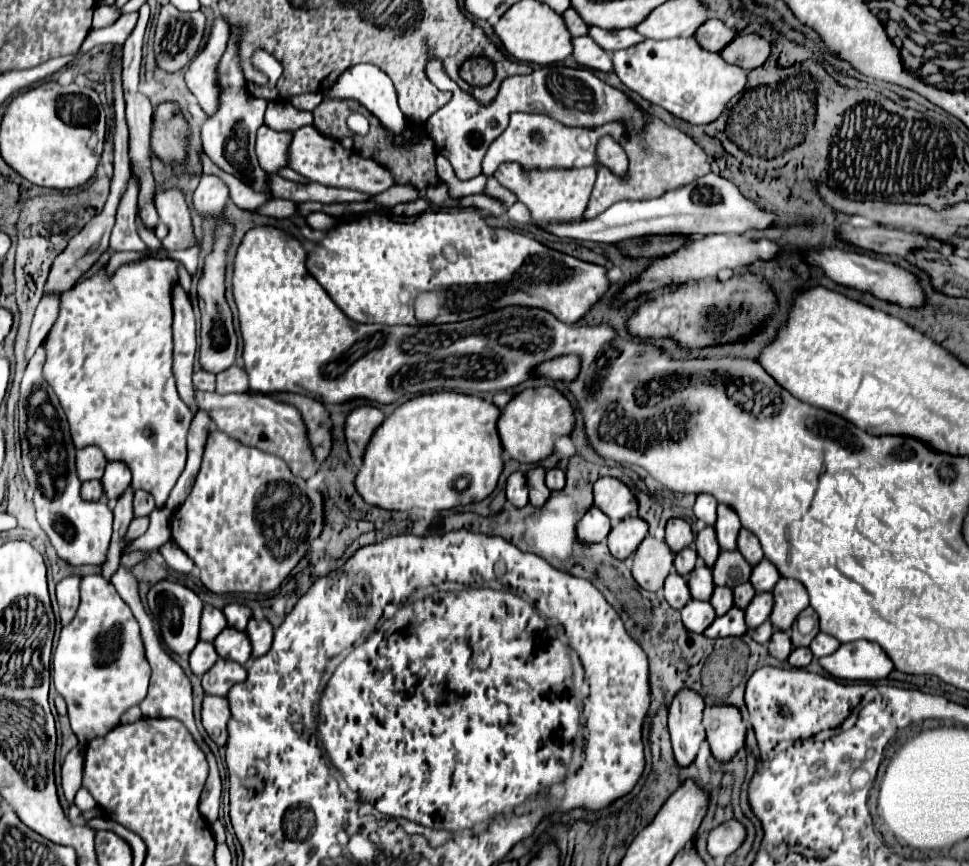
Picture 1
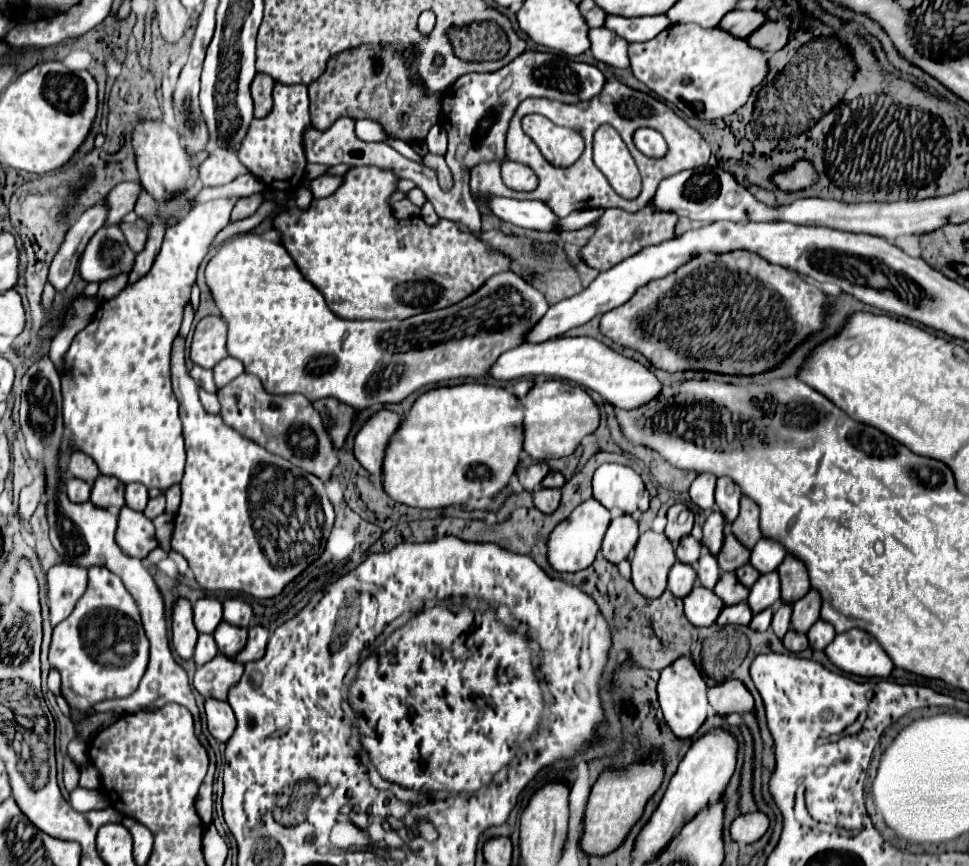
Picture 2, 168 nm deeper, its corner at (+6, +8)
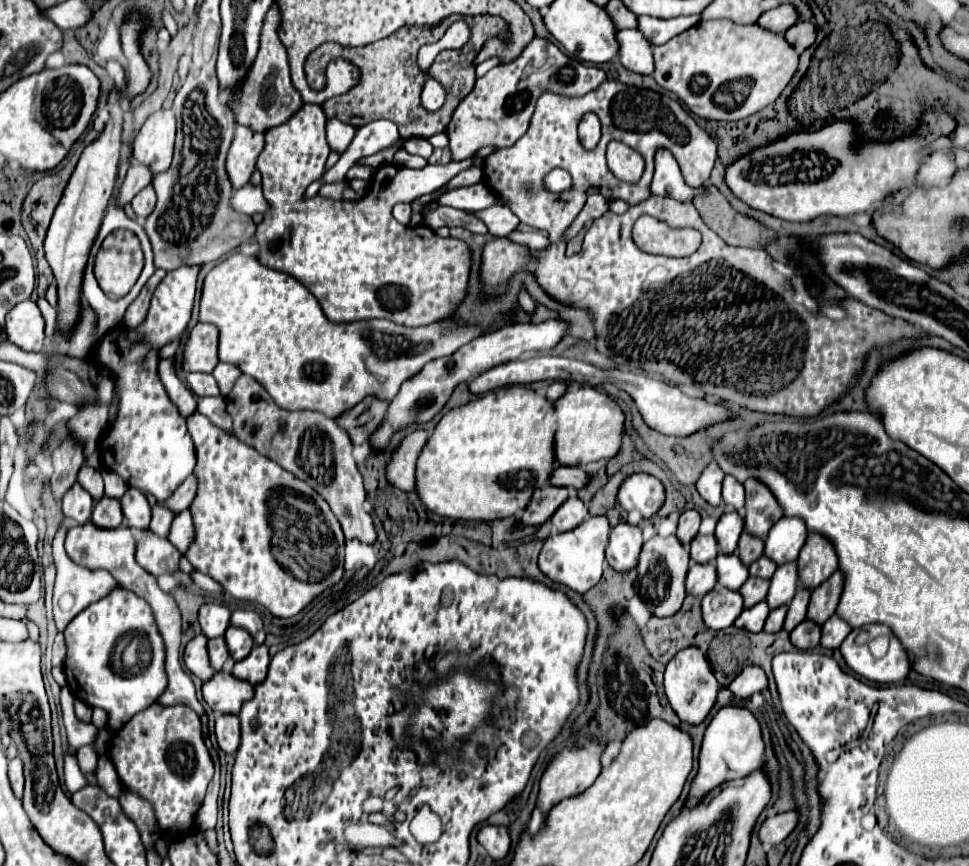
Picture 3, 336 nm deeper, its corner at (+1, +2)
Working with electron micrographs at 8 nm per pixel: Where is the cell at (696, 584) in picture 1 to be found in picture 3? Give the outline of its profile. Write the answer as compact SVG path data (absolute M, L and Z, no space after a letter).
M719 552L715 564L717 564L717 574L719 574L721 586L729 586L731 590L739 590L745 584L745 580L749 578L749 568L741 562L739 554Z

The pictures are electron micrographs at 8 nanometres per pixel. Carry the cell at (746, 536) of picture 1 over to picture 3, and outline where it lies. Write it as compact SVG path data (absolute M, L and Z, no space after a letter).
M749 478L749 482L743 482L745 486L745 528L749 534L765 538L773 522L777 522L783 516L783 508L773 496L773 492L757 478Z

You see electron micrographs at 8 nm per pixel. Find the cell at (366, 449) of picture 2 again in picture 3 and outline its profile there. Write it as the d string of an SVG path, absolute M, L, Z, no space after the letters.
M423 428L413 430L403 440L403 444L393 454L393 458L391 458L389 466L387 466L387 478L389 478L389 482L393 486L397 486L397 488L401 488L405 492L415 490L415 486L417 486L415 464L417 464L417 458L421 454L421 450L427 444L427 440L429 440L429 432L423 430Z

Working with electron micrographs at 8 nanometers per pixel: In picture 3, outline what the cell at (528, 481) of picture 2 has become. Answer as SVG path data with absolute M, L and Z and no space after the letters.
M559 466L553 472L551 484L555 486L575 486L575 488L583 488L589 482L591 474L579 466Z

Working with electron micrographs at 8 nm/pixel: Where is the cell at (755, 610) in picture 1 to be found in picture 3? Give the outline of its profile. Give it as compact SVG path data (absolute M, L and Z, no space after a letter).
M787 562L785 566L779 566L771 578L771 588L767 594L769 608L777 608L783 604L789 604L793 600L793 594L797 590L799 576L797 576L797 562Z

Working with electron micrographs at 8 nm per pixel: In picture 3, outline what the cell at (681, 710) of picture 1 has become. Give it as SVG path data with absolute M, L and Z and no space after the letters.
M695 646L683 648L669 660L665 670L665 694L669 698L669 704L673 706L673 710L679 714L683 722L689 724L703 722L715 704L717 690L719 690L719 682L713 674L713 668L699 648Z

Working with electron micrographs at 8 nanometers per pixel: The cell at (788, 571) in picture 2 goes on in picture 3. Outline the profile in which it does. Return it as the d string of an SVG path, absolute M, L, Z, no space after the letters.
M809 532L797 562L799 562L799 578L809 590L825 582L839 566L833 544L825 536L815 532Z

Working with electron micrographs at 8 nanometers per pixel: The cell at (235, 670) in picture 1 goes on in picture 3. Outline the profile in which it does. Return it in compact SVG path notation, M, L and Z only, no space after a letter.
M217 672L209 682L203 684L203 698L215 714L239 714L243 702L255 694L249 682L233 678L233 674Z

